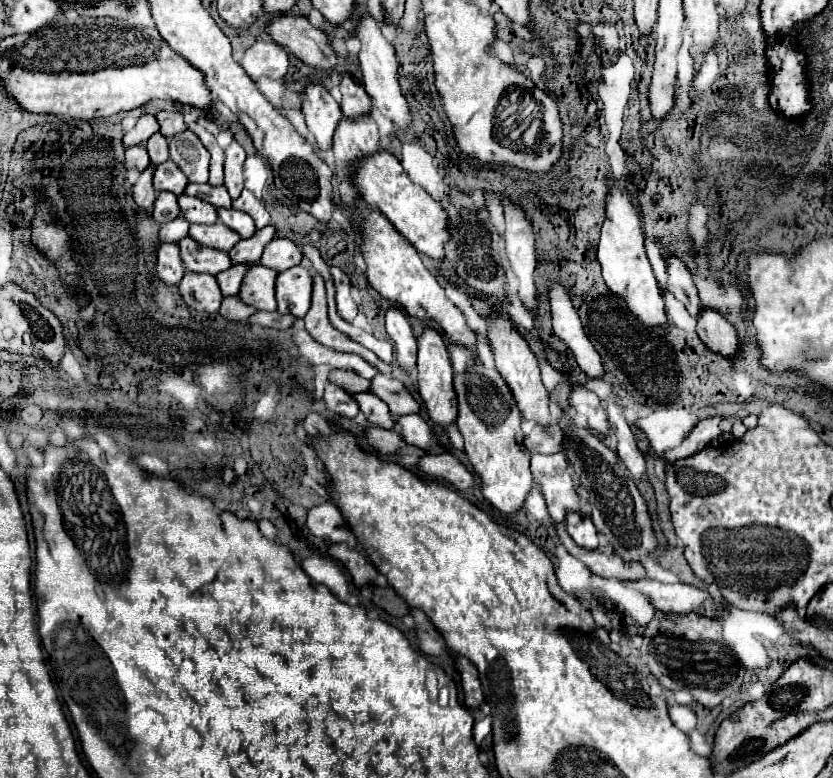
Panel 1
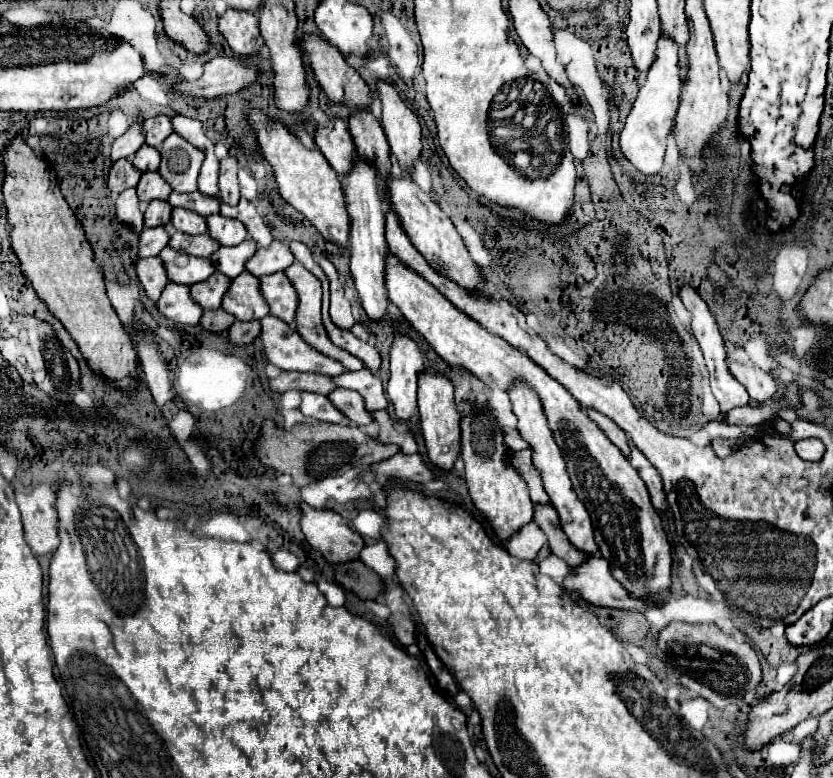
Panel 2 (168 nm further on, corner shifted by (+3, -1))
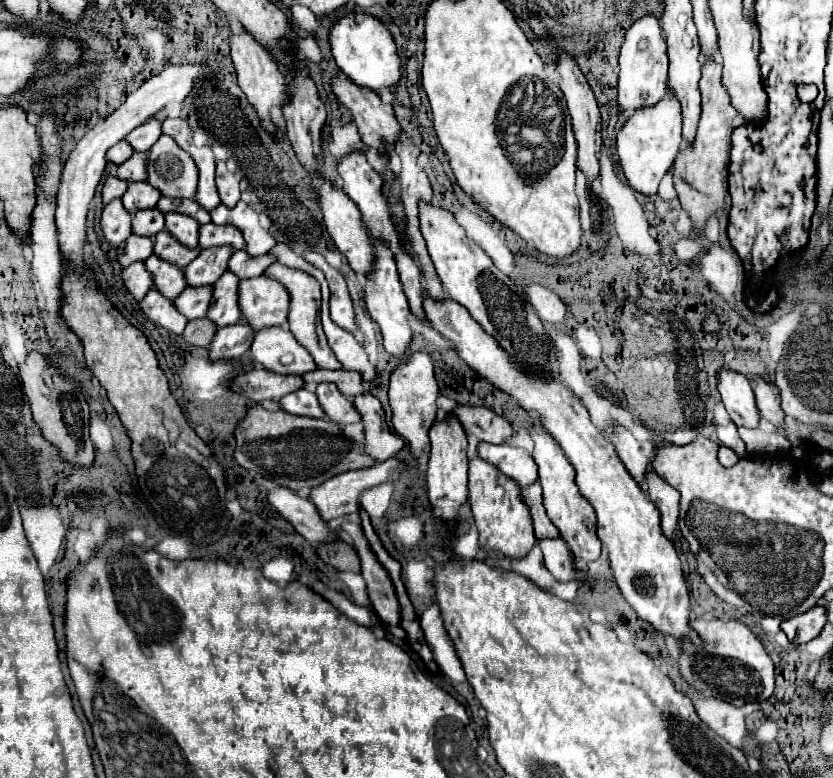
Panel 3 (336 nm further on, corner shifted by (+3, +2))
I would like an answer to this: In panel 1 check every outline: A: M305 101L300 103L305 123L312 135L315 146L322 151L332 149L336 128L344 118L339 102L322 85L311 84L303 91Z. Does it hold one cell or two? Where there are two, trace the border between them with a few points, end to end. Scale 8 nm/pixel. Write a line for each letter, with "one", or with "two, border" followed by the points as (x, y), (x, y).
A: one

